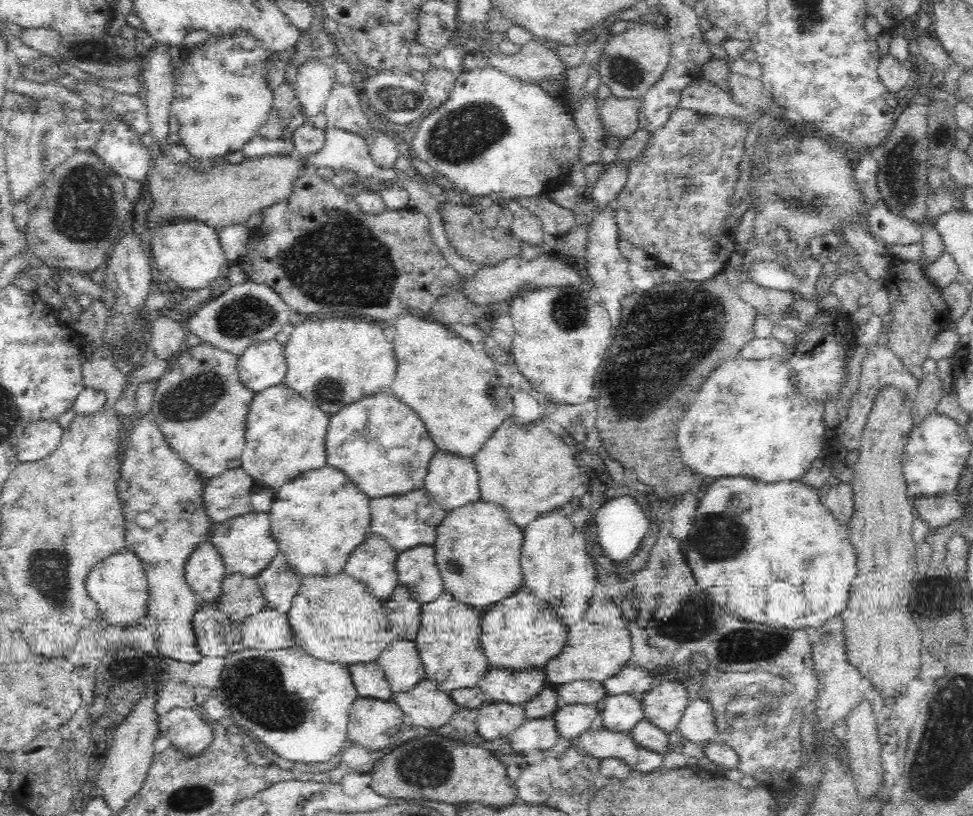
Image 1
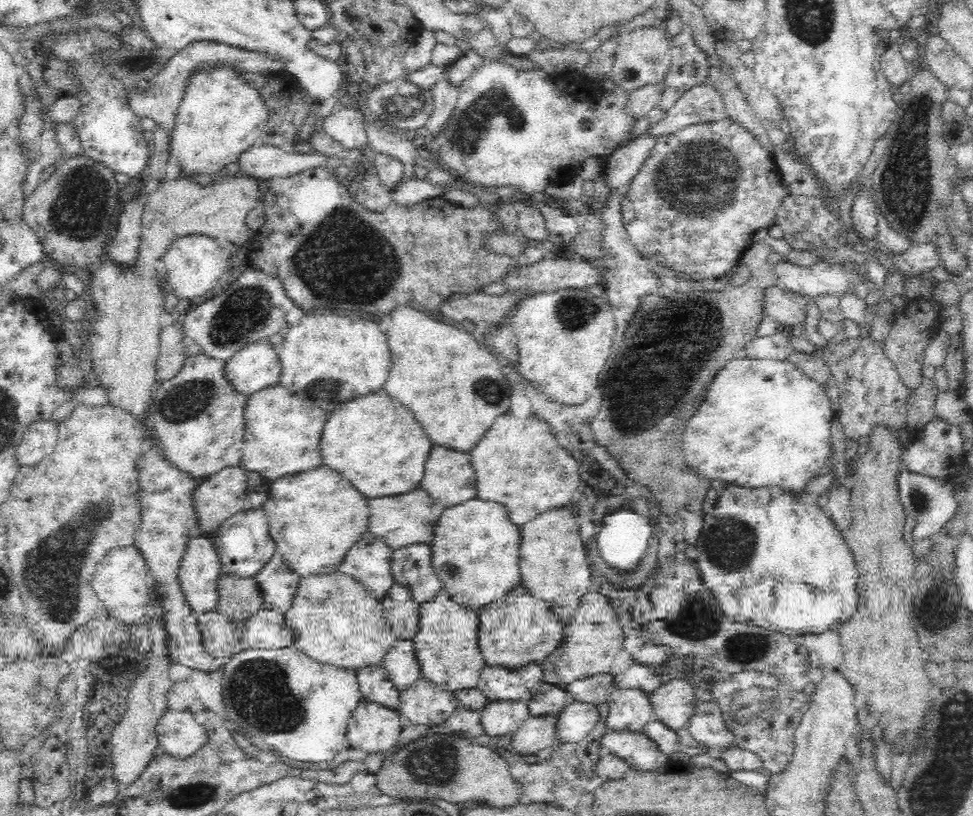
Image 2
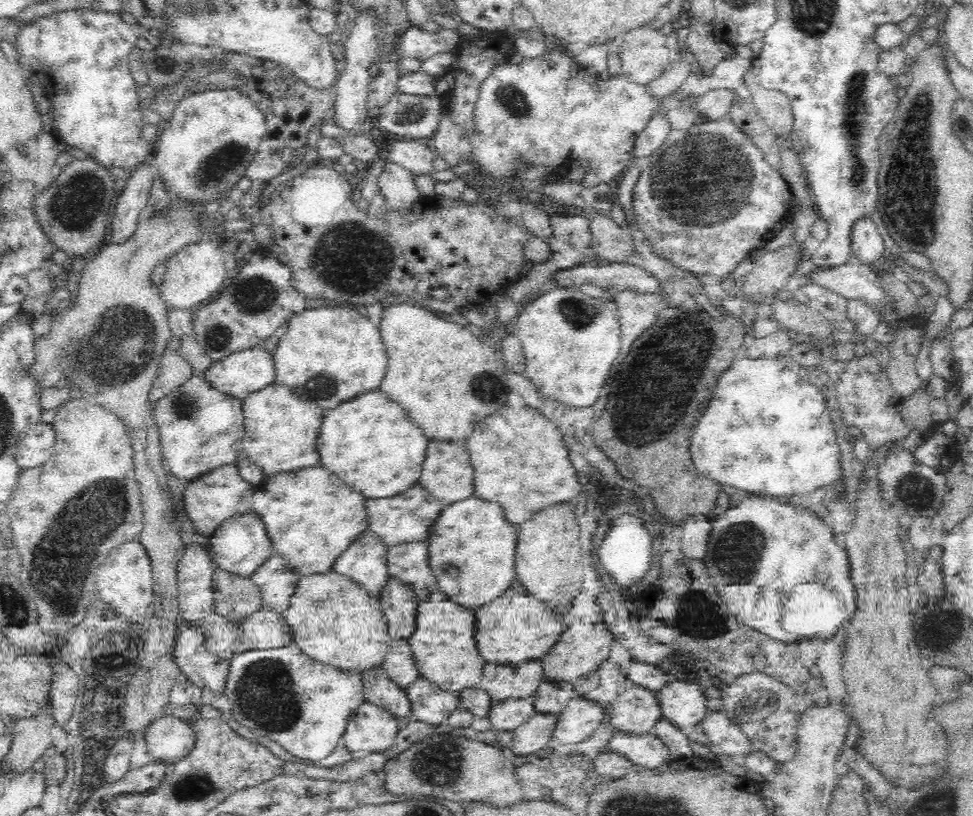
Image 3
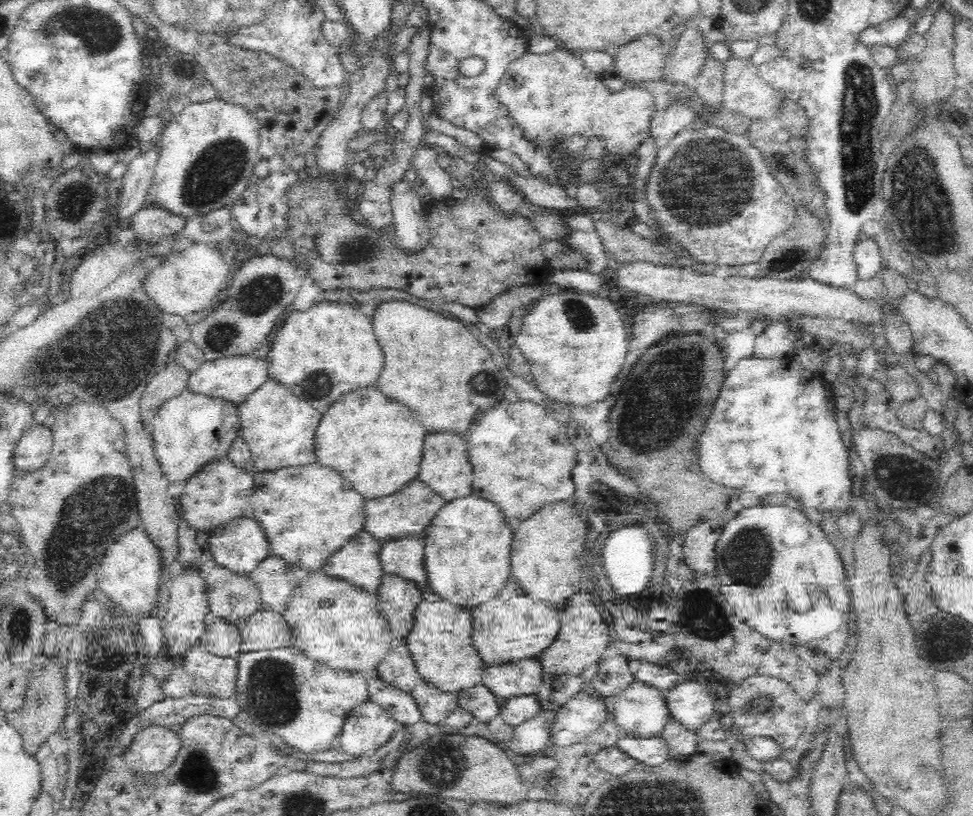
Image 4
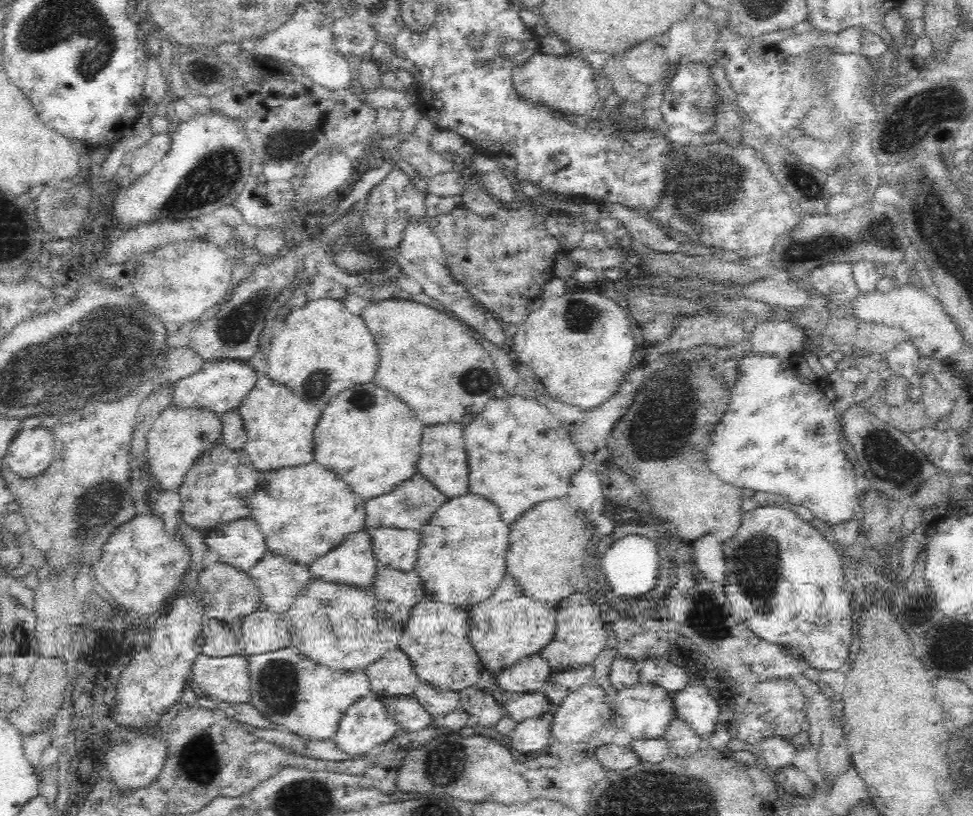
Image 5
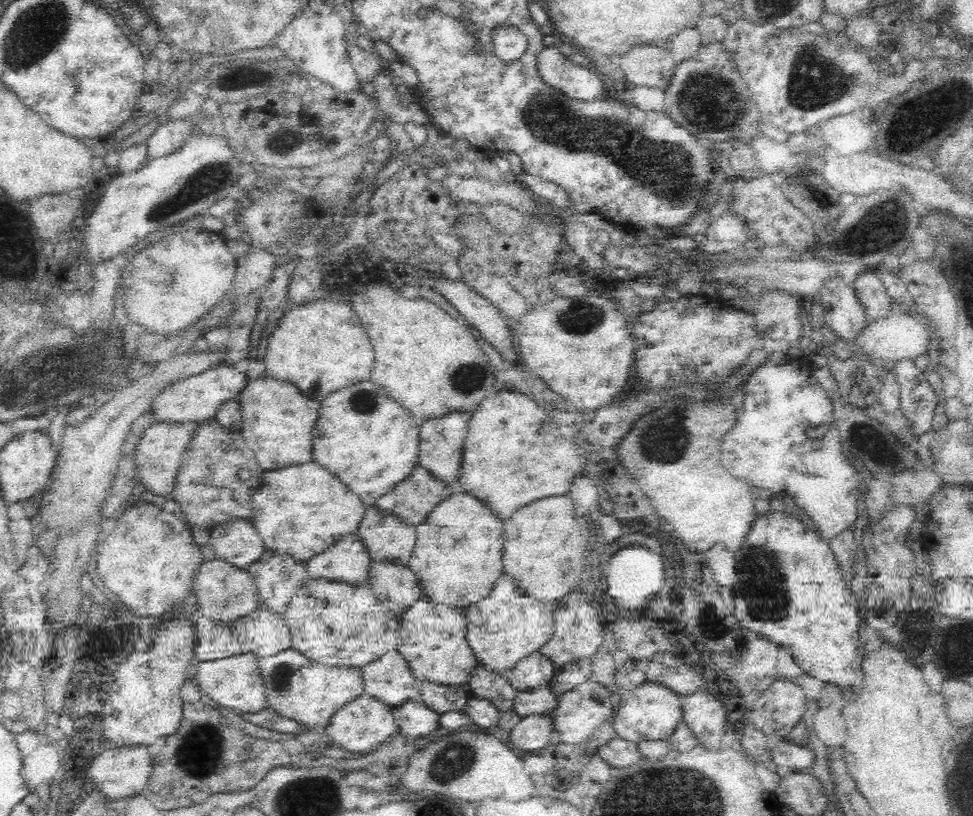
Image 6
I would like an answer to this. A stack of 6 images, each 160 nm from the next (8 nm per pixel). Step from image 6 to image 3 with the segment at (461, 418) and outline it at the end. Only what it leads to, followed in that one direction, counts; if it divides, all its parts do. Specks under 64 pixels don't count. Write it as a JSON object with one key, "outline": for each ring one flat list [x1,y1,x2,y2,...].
{"outline":[[432,439,432,442,428,443,427,450,428,454,426,454,418,484,422,484,428,492,446,504,464,500,474,494,474,471,464,442,454,442,454,440,438,442]]}

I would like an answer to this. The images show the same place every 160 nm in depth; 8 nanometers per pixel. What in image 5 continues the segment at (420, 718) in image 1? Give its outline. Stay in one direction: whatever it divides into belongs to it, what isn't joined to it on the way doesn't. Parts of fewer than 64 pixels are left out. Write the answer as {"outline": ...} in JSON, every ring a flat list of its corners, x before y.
{"outline":[[426,682,416,686,414,697,439,724,445,714,450,714,459,708,460,693,453,690,432,688]]}

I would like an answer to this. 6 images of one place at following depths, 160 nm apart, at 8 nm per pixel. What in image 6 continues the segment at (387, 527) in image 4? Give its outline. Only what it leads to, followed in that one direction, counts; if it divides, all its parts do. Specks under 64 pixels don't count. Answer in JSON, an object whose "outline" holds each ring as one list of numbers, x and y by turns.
{"outline":[[416,466,412,474,402,480,390,494,382,496,376,506,398,514,406,524,422,524,436,504,452,494,452,486,436,480,426,468]]}

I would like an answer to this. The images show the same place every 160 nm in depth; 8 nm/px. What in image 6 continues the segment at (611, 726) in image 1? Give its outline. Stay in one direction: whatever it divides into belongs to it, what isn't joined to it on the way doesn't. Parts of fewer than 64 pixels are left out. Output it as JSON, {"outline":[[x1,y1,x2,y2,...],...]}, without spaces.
{"outline":[[647,681,632,690,619,689,616,711,611,721,618,738,639,743,640,741,667,740,683,720,684,705,681,695,671,688,654,681]]}

